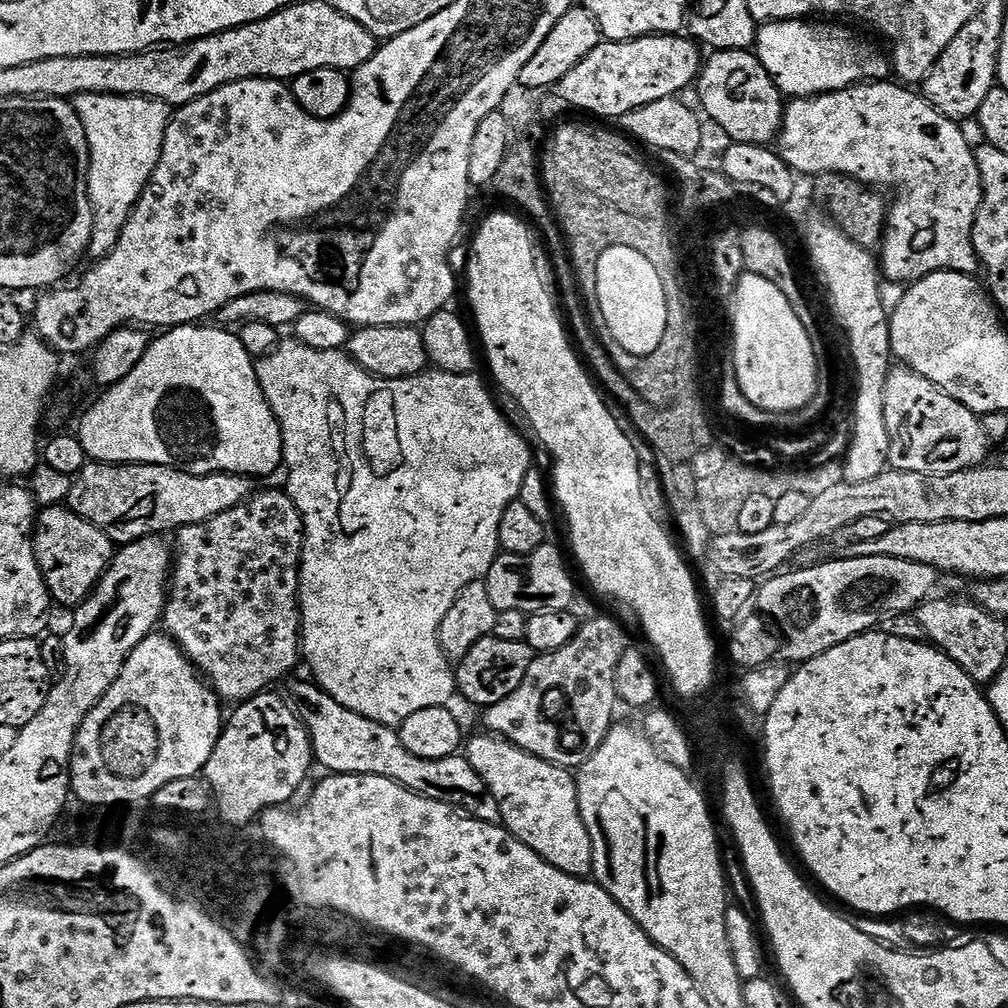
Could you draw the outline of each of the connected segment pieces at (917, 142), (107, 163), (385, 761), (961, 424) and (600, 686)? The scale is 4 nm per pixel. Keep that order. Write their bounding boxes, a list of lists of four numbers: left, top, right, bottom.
[[778,82,982,286],[74,94,170,258],[286,679,501,824],[886,366,990,472],[483,617,625,770]]

